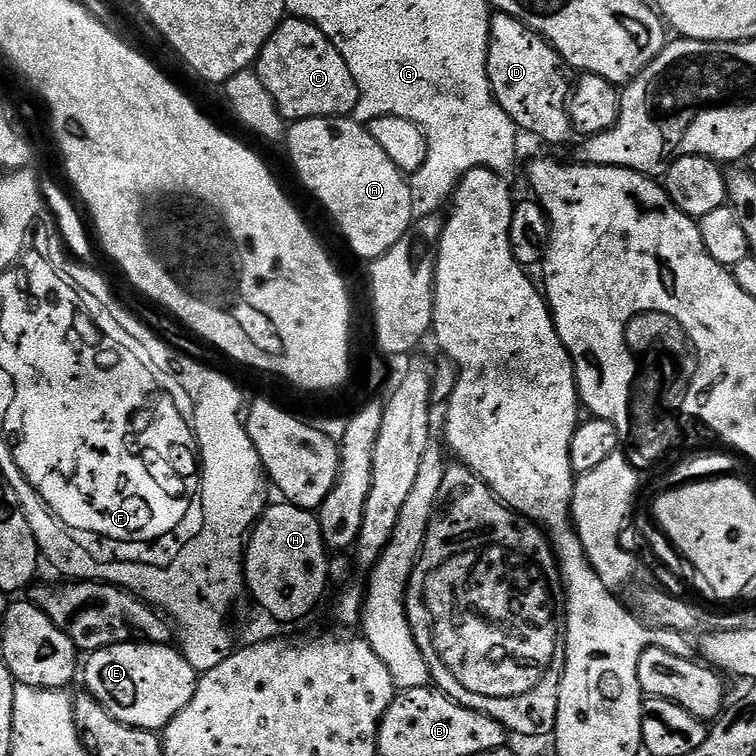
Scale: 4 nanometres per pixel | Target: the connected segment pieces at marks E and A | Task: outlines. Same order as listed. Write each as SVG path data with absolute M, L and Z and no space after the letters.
M112 644L91 653L87 660L88 665L82 668L83 687L113 718L131 728L144 728L147 732L159 733L190 703L196 693L198 673L194 666L186 662L183 652L167 644Z
M343 116L308 117L297 120L287 129L286 145L292 155L292 164L300 175L300 180L320 199L320 204L336 219L342 235L348 244L365 262L376 260L394 242L398 242L407 234L414 219L410 190L405 173L390 160L382 147L371 137L367 127Z

